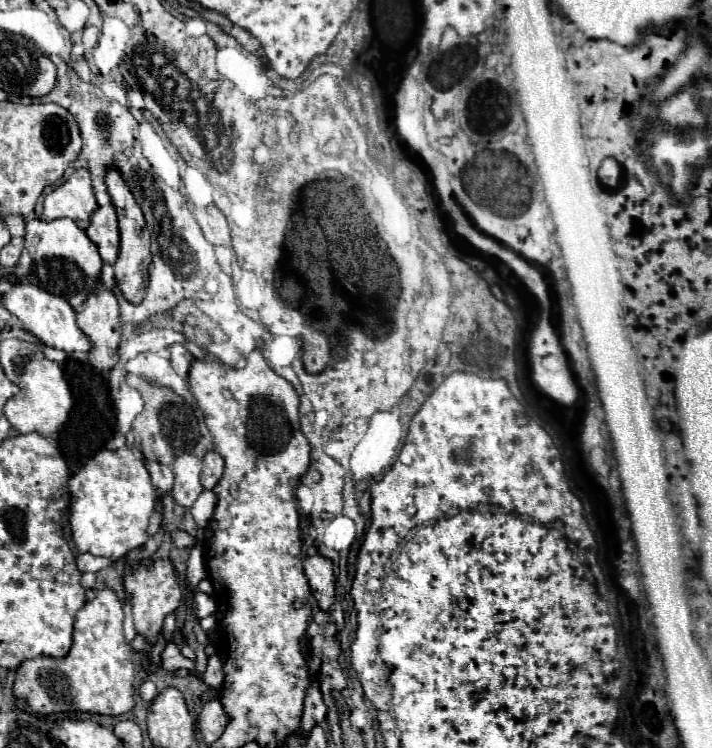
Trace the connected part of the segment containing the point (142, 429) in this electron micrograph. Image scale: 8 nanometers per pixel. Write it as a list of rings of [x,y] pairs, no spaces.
[[[127,375],[127,383],[139,389],[145,401],[143,413],[137,415],[133,421],[133,433],[139,441],[139,449],[145,455],[145,459],[159,461],[159,463],[171,463],[181,453],[191,453],[197,441],[201,439],[193,407],[183,397],[173,393],[169,387],[149,385],[149,381],[145,381],[143,377]]]

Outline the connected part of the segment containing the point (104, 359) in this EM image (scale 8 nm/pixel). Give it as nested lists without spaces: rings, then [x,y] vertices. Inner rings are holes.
[[[101,281],[95,283],[93,291],[89,293],[87,301],[83,303],[83,309],[77,311],[77,325],[93,341],[93,349],[89,353],[91,365],[97,371],[109,371],[111,367],[115,367],[119,361],[117,349],[119,349],[119,341],[121,341],[123,323],[121,323],[121,311],[119,311],[119,303],[117,303],[115,293],[111,289],[105,289]]]

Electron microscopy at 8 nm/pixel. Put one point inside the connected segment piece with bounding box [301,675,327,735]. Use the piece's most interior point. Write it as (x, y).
(315, 709)

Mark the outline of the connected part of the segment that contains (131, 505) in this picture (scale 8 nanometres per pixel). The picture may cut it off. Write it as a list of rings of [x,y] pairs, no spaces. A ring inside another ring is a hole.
[[[125,445],[115,451],[103,449],[91,457],[69,479],[67,497],[73,497],[65,513],[71,523],[71,537],[77,551],[117,561],[147,543],[149,517],[161,495],[151,485],[143,459]]]

